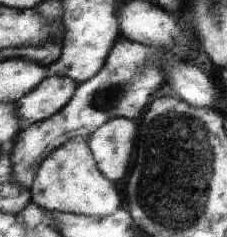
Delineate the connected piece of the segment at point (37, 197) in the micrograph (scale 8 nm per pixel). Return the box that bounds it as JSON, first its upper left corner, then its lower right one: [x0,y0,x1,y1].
[32,136,120,218]

